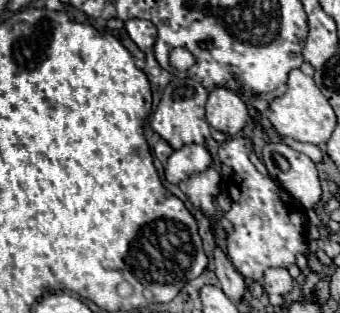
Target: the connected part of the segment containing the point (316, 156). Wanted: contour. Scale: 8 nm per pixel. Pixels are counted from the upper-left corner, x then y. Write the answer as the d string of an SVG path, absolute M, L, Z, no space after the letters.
M276 133L278 137L281 138L283 142L285 142L288 146L293 148L294 150L306 154L314 163L323 162L324 153L319 149L318 146L310 144L310 143L301 143L295 141L293 139L282 137L278 133Z

